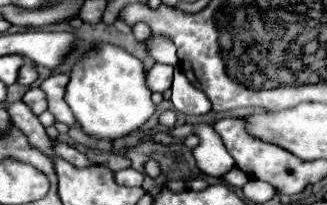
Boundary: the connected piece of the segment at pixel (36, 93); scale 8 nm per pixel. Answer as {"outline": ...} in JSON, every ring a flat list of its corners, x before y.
{"outline":[[30,87,30,89,24,93,22,101,24,101,24,103,30,107,30,111,36,113,36,115,40,115,40,113,44,113,44,111,48,109,44,91,42,91,40,87]]}

